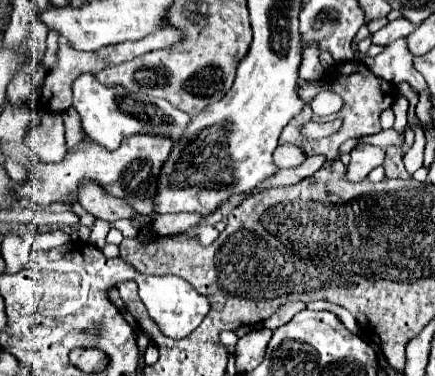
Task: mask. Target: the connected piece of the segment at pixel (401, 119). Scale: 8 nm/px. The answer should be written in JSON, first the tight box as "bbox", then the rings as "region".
{"bbox":[392,95,409,133],"region":[[[398,95],[392,105],[392,110],[395,115],[395,127],[401,127],[401,133],[407,128],[407,110],[409,108],[409,102],[401,95]]]}

